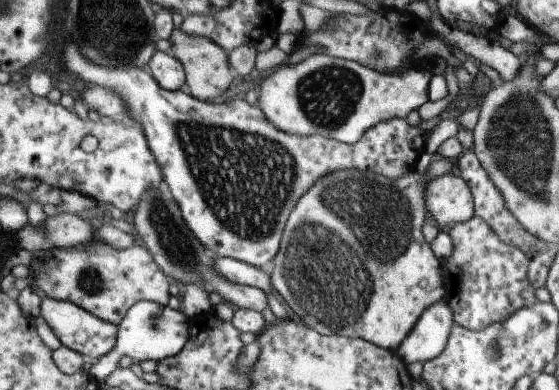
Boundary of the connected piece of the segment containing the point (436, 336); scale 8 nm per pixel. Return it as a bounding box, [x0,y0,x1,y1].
[394,299,454,364]

